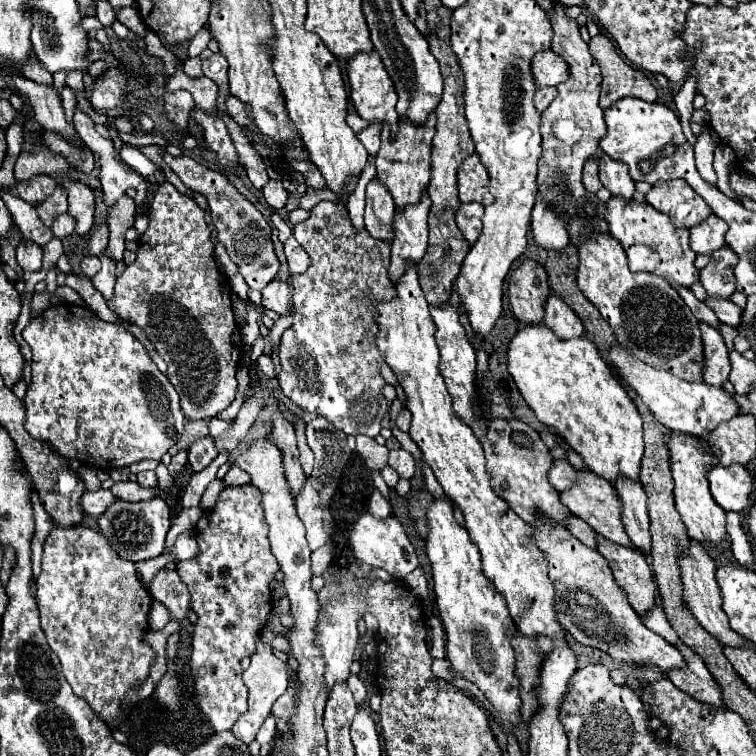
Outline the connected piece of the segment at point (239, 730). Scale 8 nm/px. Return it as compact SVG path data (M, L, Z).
M258 636L258 642L256 642L256 652L252 654L252 662L250 666L244 670L244 684L248 686L250 690L250 698L248 698L248 712L244 712L240 716L240 720L236 720L232 732L236 738L244 740L244 744L250 744L254 738L256 738L256 732L260 730L260 724L270 716L270 710L272 710L272 704L276 702L278 696L282 696L290 684L290 674L288 674L288 668L286 664L274 656L272 652L272 646L264 644L262 636Z

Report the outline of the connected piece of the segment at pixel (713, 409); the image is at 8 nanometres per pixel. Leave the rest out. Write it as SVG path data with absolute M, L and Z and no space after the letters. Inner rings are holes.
M616 348L608 352L608 360L620 372L620 376L640 394L644 404L650 408L654 418L670 430L678 430L690 436L708 436L718 424L734 418L738 414L736 400L720 386L710 386L704 382L686 382L678 376L672 376L666 370L656 370L636 356L632 356L626 348Z

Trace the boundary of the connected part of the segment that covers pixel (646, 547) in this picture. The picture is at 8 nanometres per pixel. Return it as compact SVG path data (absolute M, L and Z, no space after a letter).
M620 476L616 480L618 496L624 504L622 510L622 522L632 538L634 546L642 552L650 552L650 532L648 532L648 496L640 484L640 480L628 480L626 476Z

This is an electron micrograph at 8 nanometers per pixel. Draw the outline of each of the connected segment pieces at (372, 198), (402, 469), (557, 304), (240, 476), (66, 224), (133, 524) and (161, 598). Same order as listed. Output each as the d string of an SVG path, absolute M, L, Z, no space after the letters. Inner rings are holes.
M372 178L366 186L366 230L372 238L380 238L386 242L394 240L394 214L396 206L390 196L390 192L378 182L378 178Z
M398 448L398 450L390 450L390 458L388 458L388 464L398 472L400 478L412 478L414 472L416 472L416 460L410 452L406 452L404 448Z
M550 292L548 300L544 304L544 324L548 328L552 328L564 340L584 336L582 320L554 292Z
M232 466L232 468L228 470L228 474L226 474L224 480L226 480L228 484L232 484L232 486L240 486L240 484L248 484L248 482L250 482L248 476L246 476L246 472L240 470L238 466Z
M70 212L58 214L54 218L54 236L56 238L66 238L68 234L74 232L74 226L76 226L76 218L70 216Z
M152 498L144 502L120 502L116 500L98 520L100 530L108 538L108 542L118 550L118 554L126 560L140 562L148 558L156 558L164 552L166 532L170 530L170 512L162 498Z
M176 568L158 570L150 582L150 592L158 602L162 602L170 610L172 618L182 620L186 616L186 612L190 608L190 596L188 596L188 588L180 580Z

